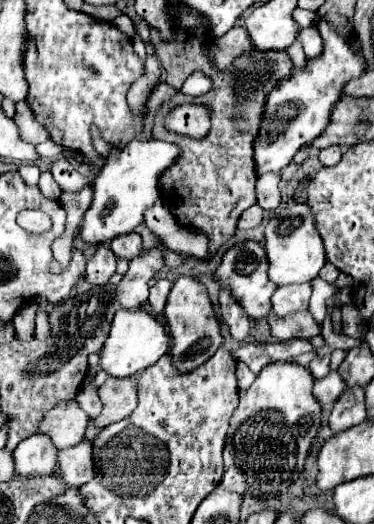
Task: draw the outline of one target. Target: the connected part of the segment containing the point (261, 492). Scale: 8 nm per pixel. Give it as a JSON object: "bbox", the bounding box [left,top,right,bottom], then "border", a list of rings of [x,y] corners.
{"bbox":[220,361,320,499],"border":[[[286,361],[264,367],[252,387],[240,393],[240,403],[230,417],[226,433],[224,475],[220,481],[224,489],[270,499],[274,493],[286,493],[300,477],[310,445],[320,429],[320,405],[312,395],[312,385],[314,377],[306,367]]]}

